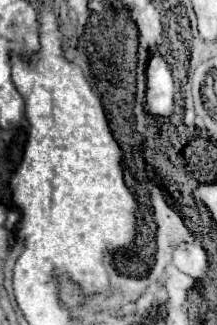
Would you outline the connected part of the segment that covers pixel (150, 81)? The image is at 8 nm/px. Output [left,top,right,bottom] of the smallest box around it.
[147,55,173,115]

